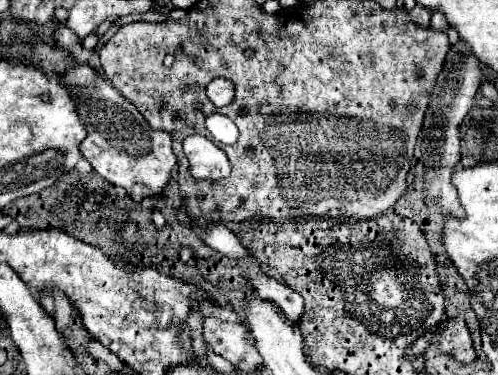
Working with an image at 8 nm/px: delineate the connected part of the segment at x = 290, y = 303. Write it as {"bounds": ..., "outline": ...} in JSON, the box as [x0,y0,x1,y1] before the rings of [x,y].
{"bounds":[257,277,303,325],"outline":[[[269,277],[269,281],[257,293],[265,299],[275,301],[279,305],[279,309],[283,311],[285,319],[291,321],[293,325],[299,325],[299,319],[303,315],[303,299],[295,291],[291,291],[291,287]]]}

